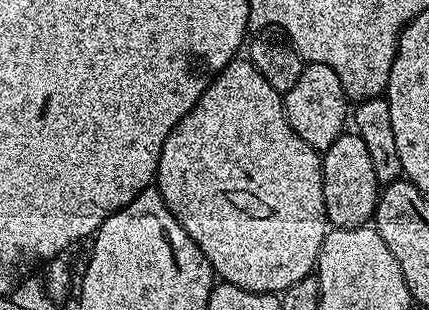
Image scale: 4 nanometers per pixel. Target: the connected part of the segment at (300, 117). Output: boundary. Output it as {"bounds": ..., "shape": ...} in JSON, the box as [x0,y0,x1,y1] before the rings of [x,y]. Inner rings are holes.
{"bounds":[282,63,349,151],"shape":[[[325,63],[304,64],[297,83],[282,94],[282,99],[289,127],[293,127],[293,131],[297,131],[297,135],[301,135],[309,147],[320,151],[328,149],[344,133],[346,125],[343,124],[349,121],[349,98],[333,67],[325,67]]]}

